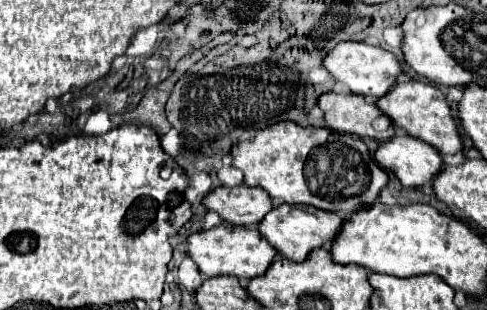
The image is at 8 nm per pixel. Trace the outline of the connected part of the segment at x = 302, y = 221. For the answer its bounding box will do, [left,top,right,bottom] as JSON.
[258,203,342,261]

